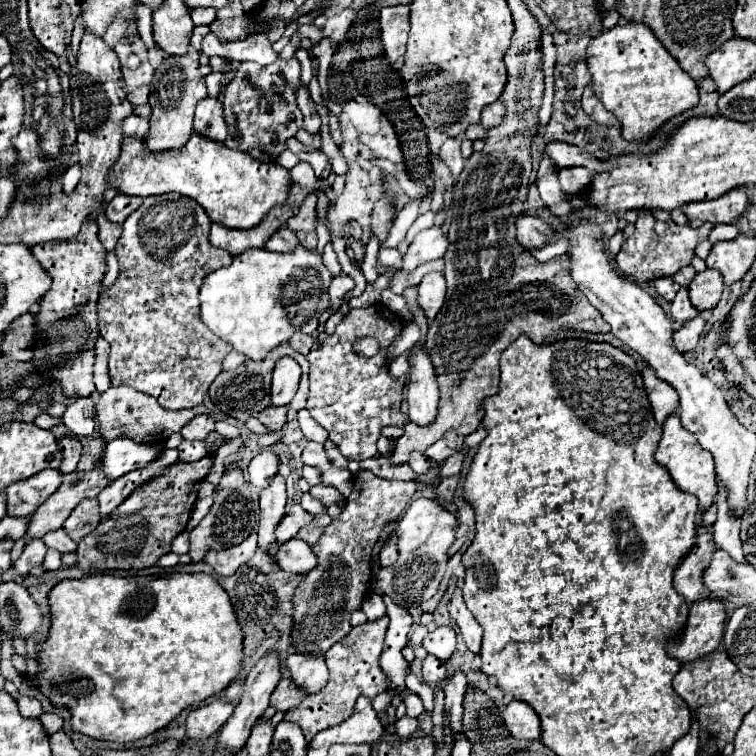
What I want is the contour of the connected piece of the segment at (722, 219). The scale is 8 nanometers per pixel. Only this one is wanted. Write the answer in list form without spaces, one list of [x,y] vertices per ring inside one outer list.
[[[736,187],[724,197],[712,201],[694,201],[686,207],[686,217],[692,227],[700,227],[700,223],[734,223],[750,205],[748,193],[744,187]]]

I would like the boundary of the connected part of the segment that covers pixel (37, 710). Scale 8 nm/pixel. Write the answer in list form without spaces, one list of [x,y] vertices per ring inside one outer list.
[[[18,695],[16,703],[18,703],[18,709],[20,709],[20,713],[24,717],[40,717],[40,713],[42,713],[42,705],[40,705],[40,701],[36,697]]]

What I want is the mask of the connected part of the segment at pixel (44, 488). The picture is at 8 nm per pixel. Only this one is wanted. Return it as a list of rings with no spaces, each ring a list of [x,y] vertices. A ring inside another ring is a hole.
[[[56,469],[36,473],[28,481],[20,481],[6,489],[6,515],[28,517],[32,515],[60,485],[62,475]]]

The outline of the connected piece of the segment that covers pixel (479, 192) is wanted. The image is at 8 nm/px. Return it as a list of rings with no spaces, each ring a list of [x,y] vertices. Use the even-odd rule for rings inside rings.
[[[534,49],[534,51],[528,51],[528,53],[512,53],[512,51],[506,51],[504,55],[504,63],[506,63],[506,69],[508,69],[508,81],[506,81],[506,87],[500,95],[500,99],[504,101],[506,105],[506,115],[502,119],[500,125],[488,129],[486,133],[486,139],[484,139],[484,149],[480,153],[472,153],[468,159],[466,159],[466,167],[458,179],[458,183],[454,185],[454,209],[452,209],[452,223],[450,223],[450,245],[448,245],[448,251],[444,255],[444,261],[446,261],[446,269],[444,269],[444,277],[446,277],[446,283],[448,283],[448,291],[446,291],[446,301],[440,309],[440,313],[436,315],[434,323],[430,325],[428,333],[426,333],[426,343],[424,347],[428,349],[428,355],[430,359],[434,361],[434,371],[436,371],[436,379],[438,379],[438,387],[440,387],[440,403],[438,403],[438,417],[430,423],[430,425],[422,425],[418,427],[416,423],[406,423],[404,425],[404,435],[396,439],[396,451],[394,455],[390,457],[390,461],[394,465],[398,463],[406,463],[408,461],[408,453],[410,451],[426,451],[428,445],[432,445],[434,441],[438,441],[446,431],[456,431],[460,435],[470,435],[472,431],[476,431],[476,427],[480,425],[482,421],[482,409],[480,409],[480,403],[484,397],[488,395],[494,395],[498,391],[498,383],[500,383],[500,371],[498,371],[498,359],[500,359],[500,353],[504,351],[504,347],[508,347],[512,341],[516,341],[516,337],[520,333],[526,333],[532,341],[536,343],[544,343],[544,337],[562,329],[562,327],[574,327],[574,329],[580,329],[580,331],[610,331],[608,329],[608,323],[604,321],[604,317],[598,313],[598,309],[592,307],[592,303],[584,297],[584,293],[580,293],[580,289],[576,287],[576,283],[572,281],[572,275],[570,275],[570,257],[568,255],[560,255],[560,257],[554,257],[546,263],[540,263],[534,259],[534,255],[524,249],[522,245],[518,245],[514,241],[514,229],[512,225],[516,225],[516,219],[520,215],[524,215],[524,203],[526,203],[526,197],[528,197],[528,179],[530,179],[530,173],[532,173],[532,153],[530,153],[530,141],[534,139],[534,135],[538,133],[538,109],[542,105],[542,95],[544,95],[544,71],[542,71],[542,49]]]

